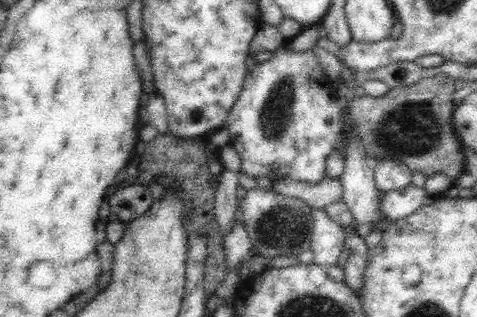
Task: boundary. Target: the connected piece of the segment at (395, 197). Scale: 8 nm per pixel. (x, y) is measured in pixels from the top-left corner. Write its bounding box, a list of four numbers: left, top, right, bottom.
[378,184,427,222]

